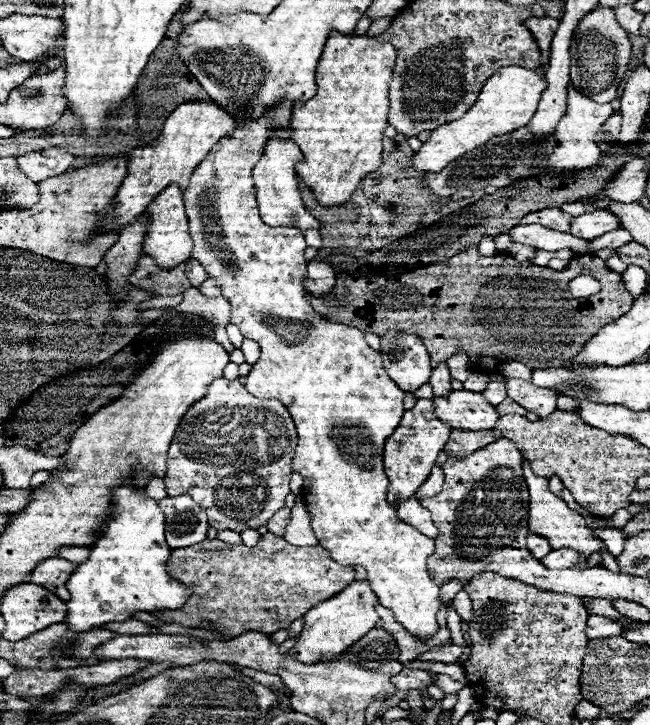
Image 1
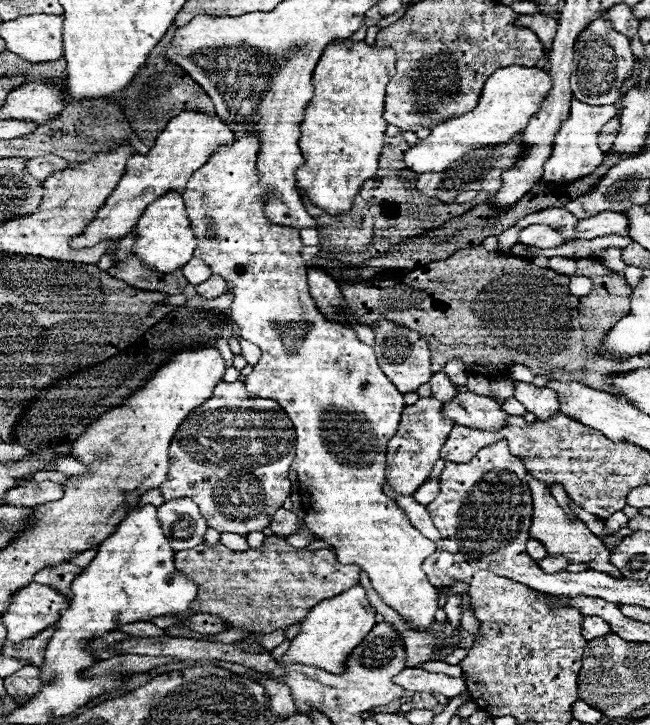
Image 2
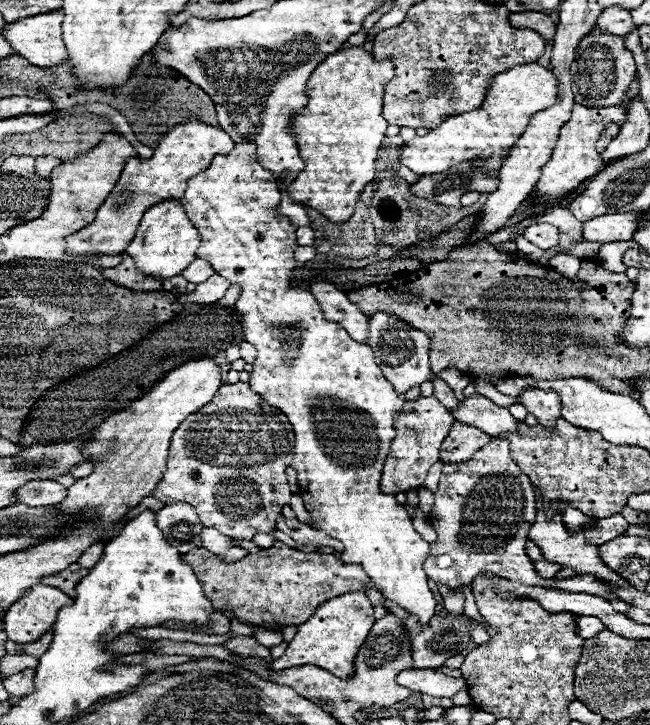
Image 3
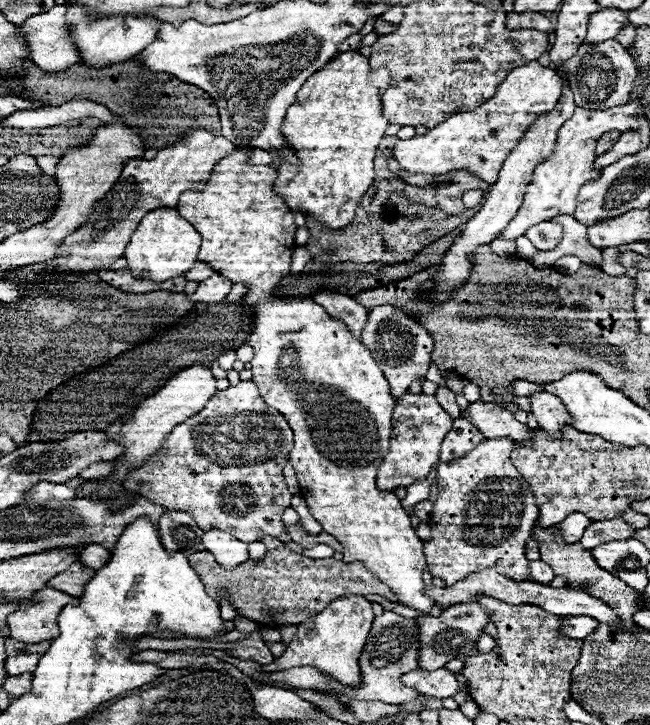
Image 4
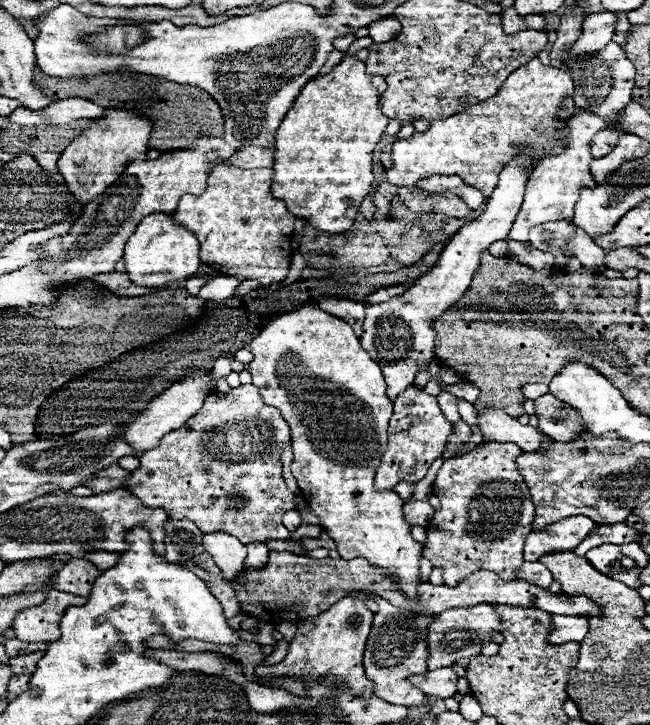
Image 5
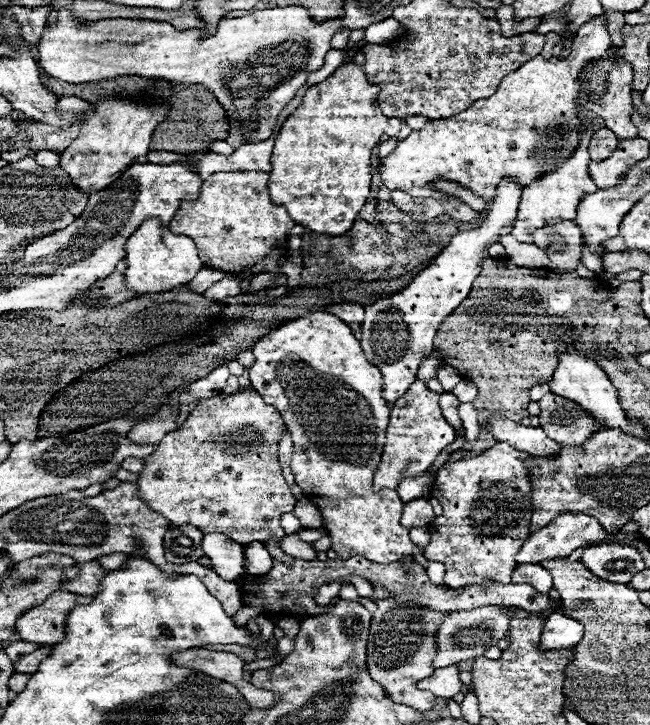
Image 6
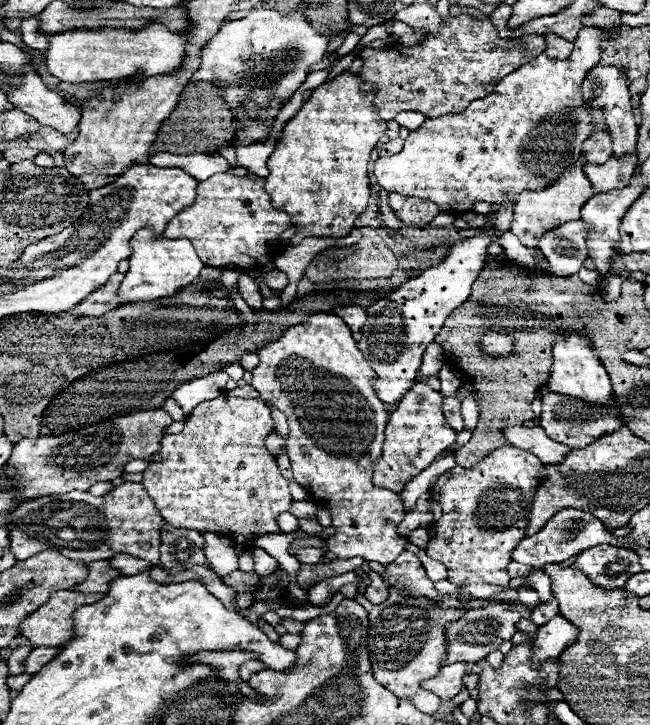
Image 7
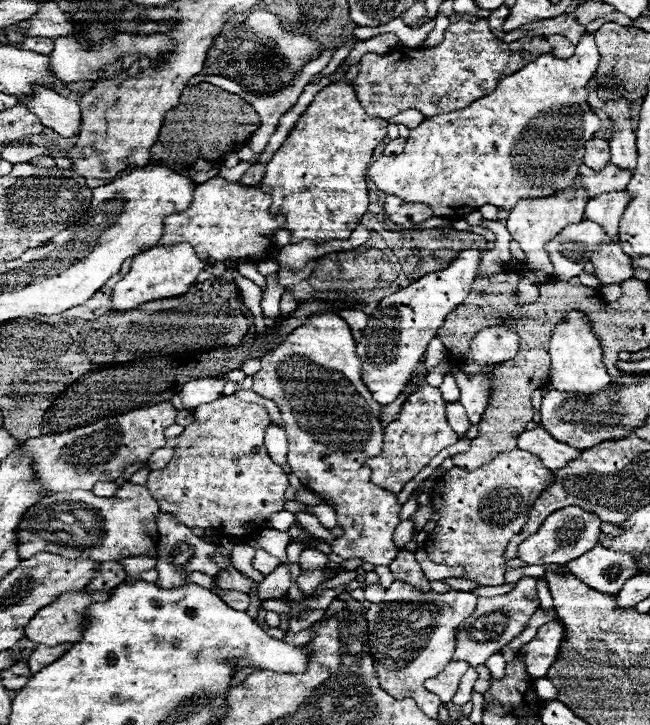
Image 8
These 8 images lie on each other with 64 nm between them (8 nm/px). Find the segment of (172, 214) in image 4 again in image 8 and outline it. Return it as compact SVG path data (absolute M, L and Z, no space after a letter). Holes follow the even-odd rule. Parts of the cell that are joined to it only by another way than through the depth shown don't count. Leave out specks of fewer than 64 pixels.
M190 244L176 246L156 246L134 256L132 268L114 286L112 292L112 312L128 312L150 300L162 300L170 296L182 296L196 282L196 276L206 268L206 264L194 254Z

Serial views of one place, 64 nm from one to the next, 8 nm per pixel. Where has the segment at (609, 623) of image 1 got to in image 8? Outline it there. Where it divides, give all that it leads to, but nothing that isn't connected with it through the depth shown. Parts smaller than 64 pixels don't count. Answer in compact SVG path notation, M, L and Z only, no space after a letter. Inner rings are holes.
M558 620L548 622L538 628L538 634L532 642L524 644L520 650L520 658L526 666L526 672L532 678L542 678L546 676L548 668L554 664L558 648L562 644L564 628L560 628Z

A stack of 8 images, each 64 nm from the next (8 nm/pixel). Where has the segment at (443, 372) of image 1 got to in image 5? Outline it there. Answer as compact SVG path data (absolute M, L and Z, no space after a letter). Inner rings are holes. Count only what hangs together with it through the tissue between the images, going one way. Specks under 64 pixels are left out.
M440 392L440 394L438 394L438 404L440 404L440 408L442 408L444 416L446 416L452 424L456 424L456 422L460 420L458 410L456 410L458 398L456 398L454 394L450 394L450 392Z

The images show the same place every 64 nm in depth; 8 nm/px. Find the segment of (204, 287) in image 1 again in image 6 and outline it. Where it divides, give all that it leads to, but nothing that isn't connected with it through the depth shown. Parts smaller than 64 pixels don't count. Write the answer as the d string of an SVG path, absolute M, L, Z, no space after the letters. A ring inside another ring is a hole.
M230 278L216 282L214 286L210 286L204 292L206 298L214 298L214 300L224 300L228 296L238 296L238 294L240 294L240 284L238 284L238 280L230 280Z

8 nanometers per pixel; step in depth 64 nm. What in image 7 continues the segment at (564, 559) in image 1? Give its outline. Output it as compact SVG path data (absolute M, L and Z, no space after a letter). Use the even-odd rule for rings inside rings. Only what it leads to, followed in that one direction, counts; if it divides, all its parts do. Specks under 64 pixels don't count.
M536 570L528 576L520 578L512 578L508 584L508 588L517 588L523 584L532 584L532 588L538 592L542 604L548 604L552 600L552 590L550 590L550 578L546 576L546 572Z

